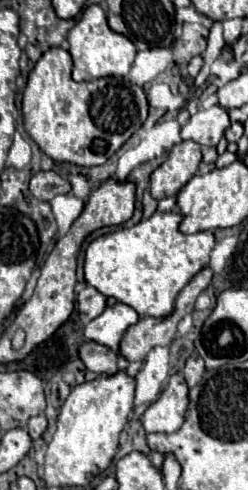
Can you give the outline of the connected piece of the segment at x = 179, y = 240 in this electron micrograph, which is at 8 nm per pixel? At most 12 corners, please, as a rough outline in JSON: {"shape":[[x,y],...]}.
{"shape":[[177,211],[92,240],[86,282],[168,316],[208,264],[212,232]]}

